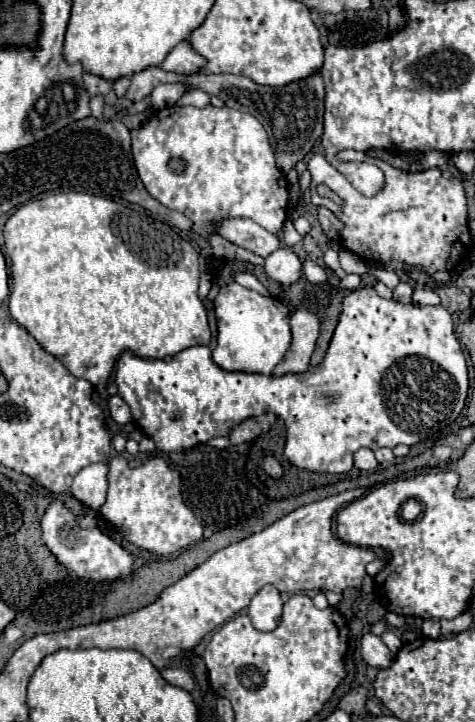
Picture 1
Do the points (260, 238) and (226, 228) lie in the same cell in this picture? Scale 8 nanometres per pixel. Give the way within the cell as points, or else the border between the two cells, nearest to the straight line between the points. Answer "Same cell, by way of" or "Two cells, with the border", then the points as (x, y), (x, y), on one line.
Same cell, by way of (239, 225)

